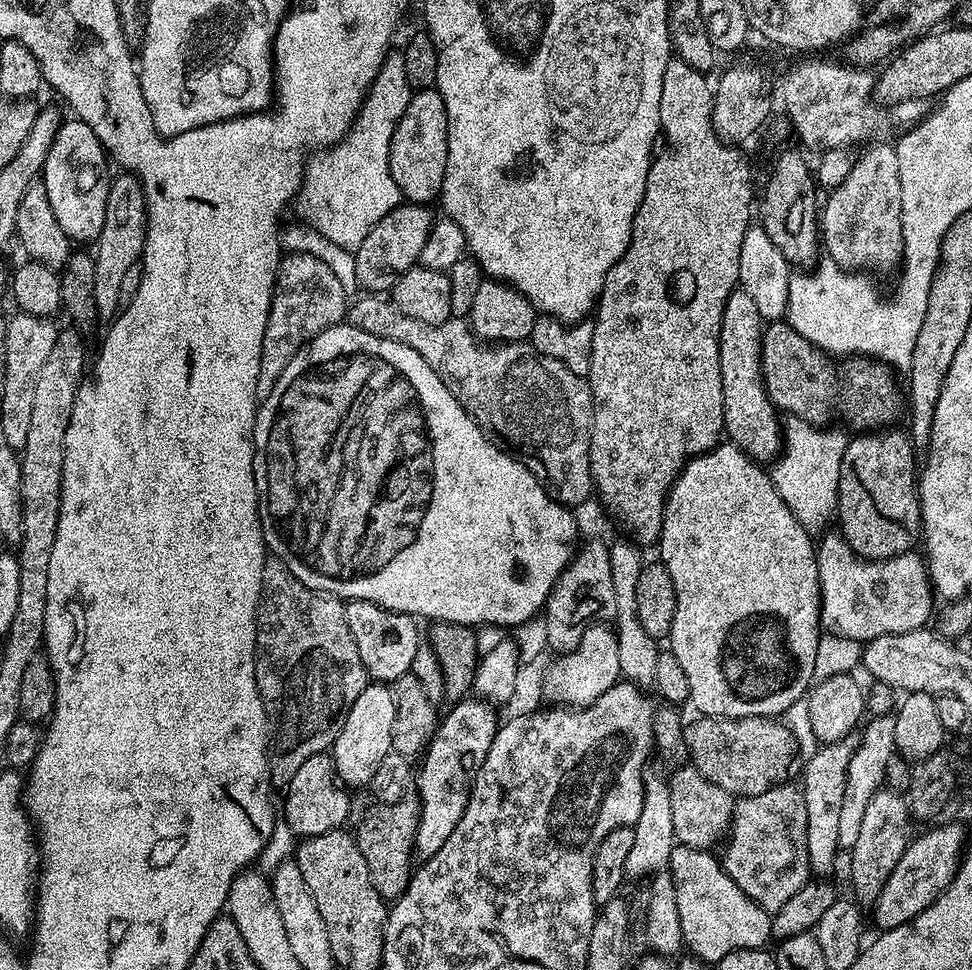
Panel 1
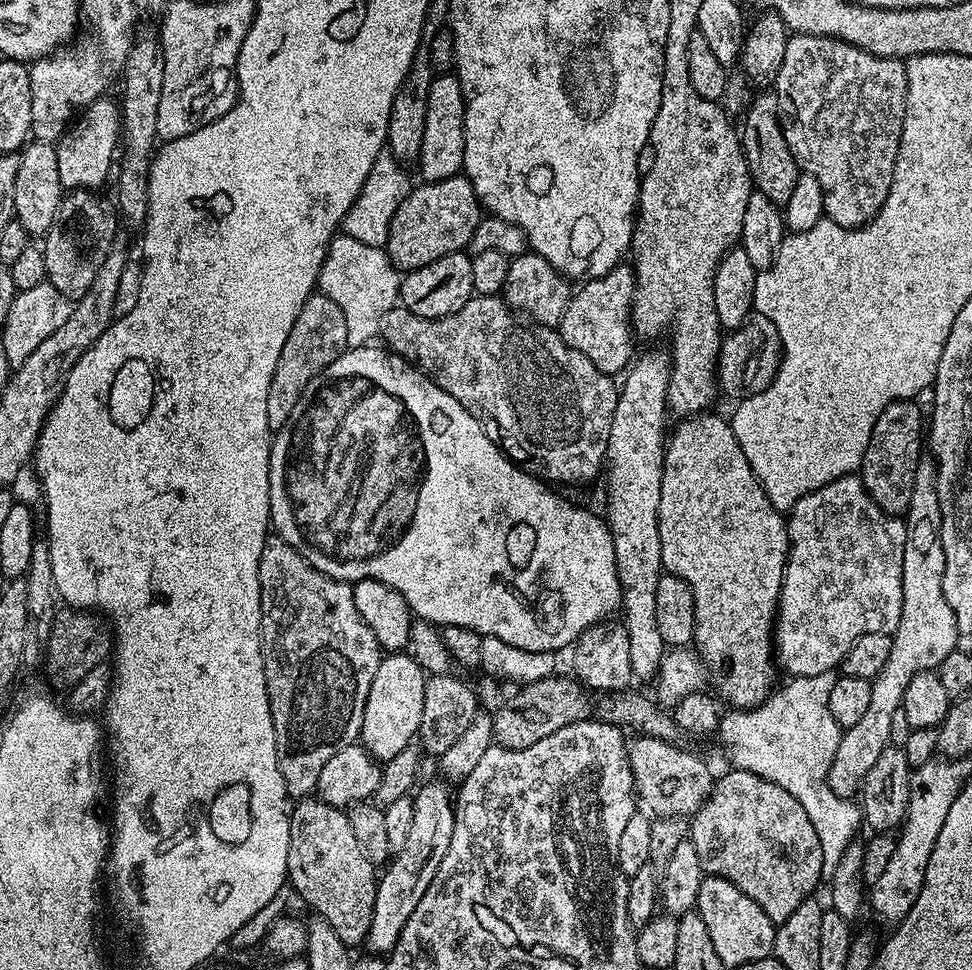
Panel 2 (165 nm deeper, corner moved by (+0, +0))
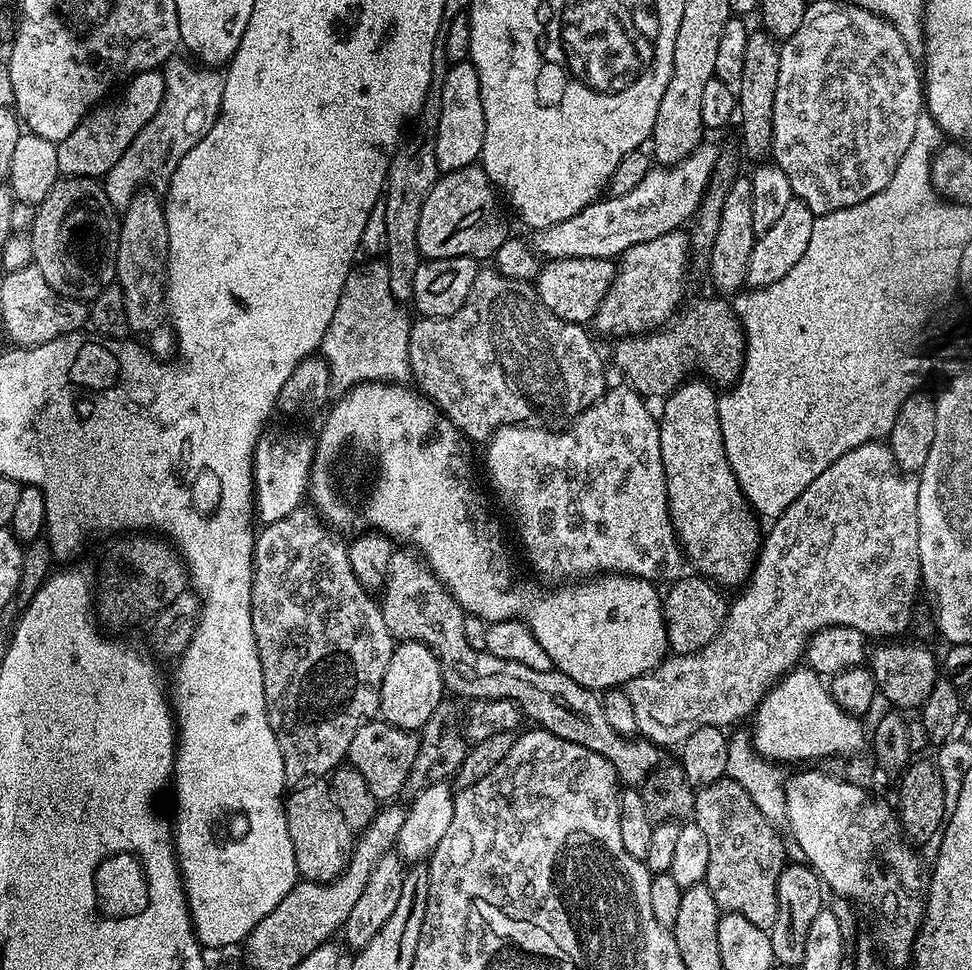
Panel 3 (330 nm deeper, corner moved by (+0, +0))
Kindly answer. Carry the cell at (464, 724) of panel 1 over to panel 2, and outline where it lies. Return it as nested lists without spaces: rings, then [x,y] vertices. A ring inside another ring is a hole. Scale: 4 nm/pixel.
[[[447,783],[423,784],[419,785],[414,796],[414,822],[410,834],[406,834],[404,849],[391,857],[376,881],[374,918],[366,941],[367,951],[372,954],[392,951],[398,942],[398,934],[402,934],[402,926],[406,926],[410,914],[414,914],[418,902],[422,902],[422,894],[430,890],[430,882],[434,882],[434,874],[438,874],[438,866],[442,866],[442,858],[446,858],[446,850],[450,850],[450,838],[454,838],[456,810],[453,789],[451,792]]]

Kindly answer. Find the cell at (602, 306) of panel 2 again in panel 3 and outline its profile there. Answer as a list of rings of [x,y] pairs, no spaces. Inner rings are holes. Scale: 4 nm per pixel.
[[[672,231],[630,246],[619,257],[616,277],[598,306],[594,327],[604,336],[623,338],[642,336],[663,329],[673,319],[676,307],[684,296],[684,271],[690,268],[689,233]]]

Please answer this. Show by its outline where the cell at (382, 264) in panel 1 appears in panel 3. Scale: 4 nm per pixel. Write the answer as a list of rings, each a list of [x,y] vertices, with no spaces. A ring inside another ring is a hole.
[[[476,164],[443,173],[430,194],[426,194],[422,214],[418,214],[418,250],[421,257],[424,260],[437,260],[470,256],[477,262],[492,258],[510,236],[499,203],[497,189],[488,180],[484,169]]]

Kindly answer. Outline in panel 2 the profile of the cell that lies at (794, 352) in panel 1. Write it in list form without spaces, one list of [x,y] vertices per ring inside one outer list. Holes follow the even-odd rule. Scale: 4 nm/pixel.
[[[759,314],[749,315],[740,328],[731,329],[720,343],[720,356],[716,364],[719,391],[725,392],[732,402],[739,402],[766,390],[776,377],[781,355],[780,339],[774,322]]]

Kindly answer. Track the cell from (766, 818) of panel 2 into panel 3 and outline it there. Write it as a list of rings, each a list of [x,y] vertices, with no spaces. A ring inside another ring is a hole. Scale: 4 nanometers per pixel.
[[[723,778],[714,781],[695,793],[696,801],[693,804],[691,815],[694,822],[703,831],[708,849],[710,862],[706,862],[704,883],[707,884],[710,894],[714,894],[714,902],[718,902],[721,913],[733,912],[742,914],[754,926],[771,930],[774,918],[778,918],[778,878],[782,874],[786,857],[784,857],[784,840],[779,836],[777,825],[771,824],[754,806],[754,798],[746,794],[746,790],[733,780]]]

